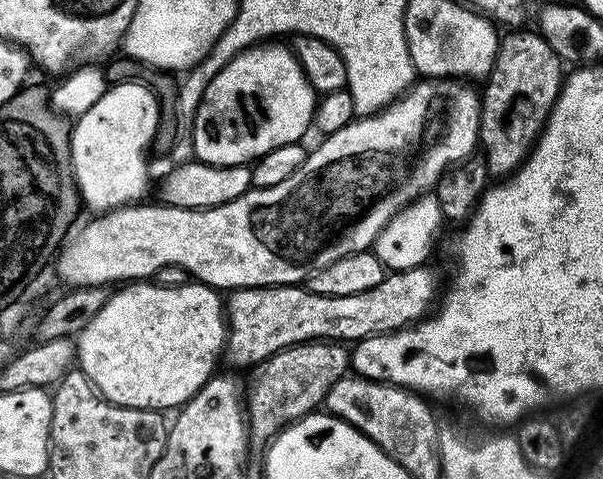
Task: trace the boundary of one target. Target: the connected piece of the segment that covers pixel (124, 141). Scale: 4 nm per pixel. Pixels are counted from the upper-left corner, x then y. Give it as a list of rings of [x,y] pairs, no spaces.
[[[139,82],[114,83],[112,90],[107,90],[96,97],[93,108],[78,115],[71,132],[71,170],[75,174],[75,184],[84,207],[91,212],[118,210],[121,206],[138,203],[147,190],[147,149],[159,130],[161,107],[155,93]]]

